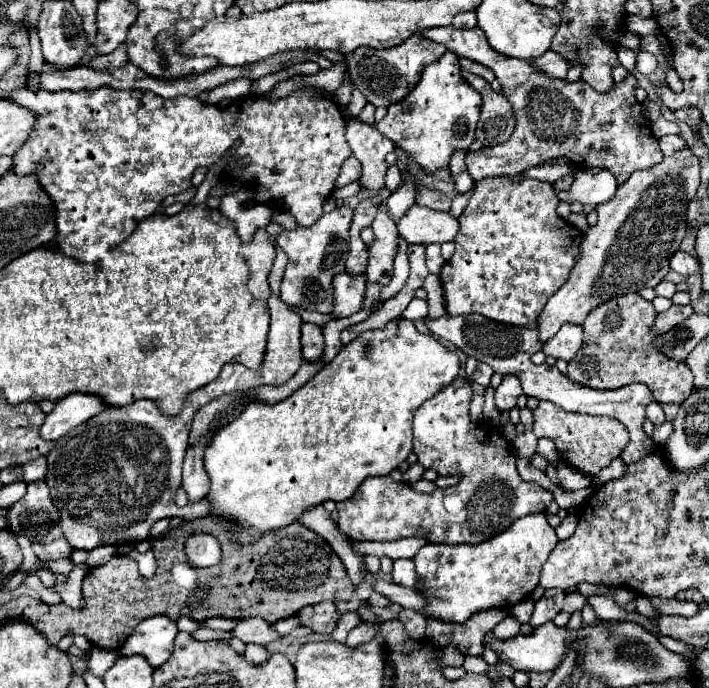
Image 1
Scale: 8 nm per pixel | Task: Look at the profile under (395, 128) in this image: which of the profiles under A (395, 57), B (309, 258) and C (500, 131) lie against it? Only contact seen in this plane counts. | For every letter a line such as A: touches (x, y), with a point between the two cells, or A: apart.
A: touches (423, 72)
B: apart
C: touches (478, 94)

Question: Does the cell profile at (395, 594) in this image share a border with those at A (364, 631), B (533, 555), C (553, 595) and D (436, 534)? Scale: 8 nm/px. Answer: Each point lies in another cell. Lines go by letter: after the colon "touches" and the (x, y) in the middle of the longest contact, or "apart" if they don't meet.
A: apart
B: touches (421, 597)
C: apart
D: apart

